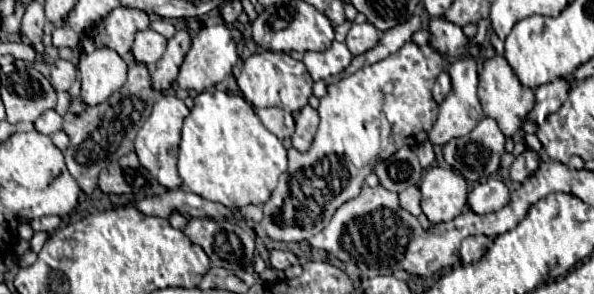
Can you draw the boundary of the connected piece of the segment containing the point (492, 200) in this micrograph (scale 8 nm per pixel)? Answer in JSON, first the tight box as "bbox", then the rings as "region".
{"bbox":[468,178,510,214],"region":[[[496,178],[476,184],[468,194],[468,204],[476,214],[498,212],[508,202],[510,202],[510,190],[504,186],[502,180],[496,180]]]}

